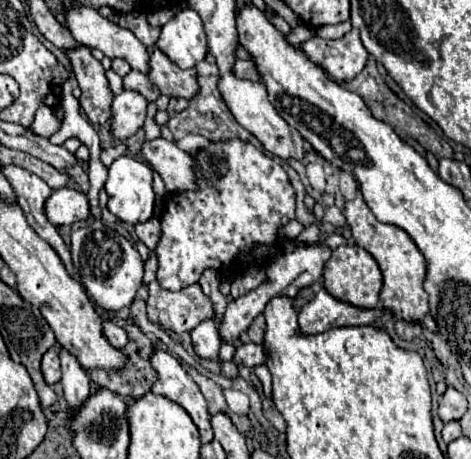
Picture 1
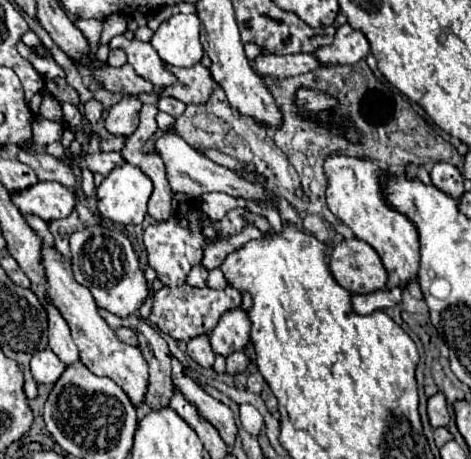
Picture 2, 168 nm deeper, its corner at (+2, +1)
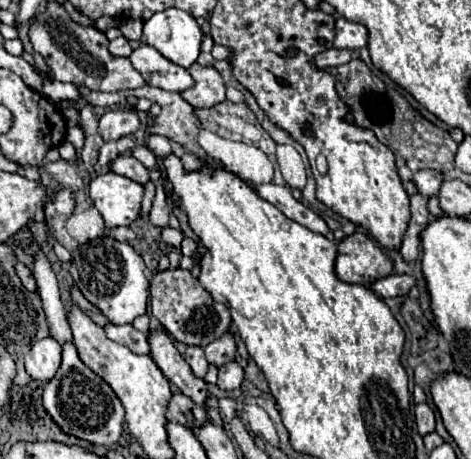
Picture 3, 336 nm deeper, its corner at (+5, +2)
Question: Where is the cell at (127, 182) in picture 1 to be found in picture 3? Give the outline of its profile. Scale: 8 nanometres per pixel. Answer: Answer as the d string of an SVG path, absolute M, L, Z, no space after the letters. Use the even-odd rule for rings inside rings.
M114 172L100 174L90 182L90 198L108 228L130 226L140 216L142 194L142 184Z

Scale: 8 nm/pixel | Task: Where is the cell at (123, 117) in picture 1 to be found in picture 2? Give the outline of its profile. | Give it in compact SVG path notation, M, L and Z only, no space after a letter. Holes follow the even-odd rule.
M135 97L123 99L117 105L113 105L105 117L107 131L111 135L129 137L139 125L139 109L141 109L141 101Z

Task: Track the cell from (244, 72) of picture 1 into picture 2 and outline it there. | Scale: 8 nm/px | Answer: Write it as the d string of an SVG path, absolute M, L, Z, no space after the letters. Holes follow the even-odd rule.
M297 53L297 55L259 55L255 59L255 71L259 75L273 77L291 77L323 67L315 55Z

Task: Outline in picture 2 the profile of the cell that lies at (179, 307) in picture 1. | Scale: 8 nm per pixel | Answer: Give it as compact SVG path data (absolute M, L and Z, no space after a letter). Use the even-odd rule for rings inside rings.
M179 285L179 287L161 287L153 293L153 311L149 321L157 325L163 333L171 335L177 341L189 341L199 335L211 335L217 321L225 311L239 309L241 307L241 293L237 289L209 289L209 287L191 287L191 285Z

